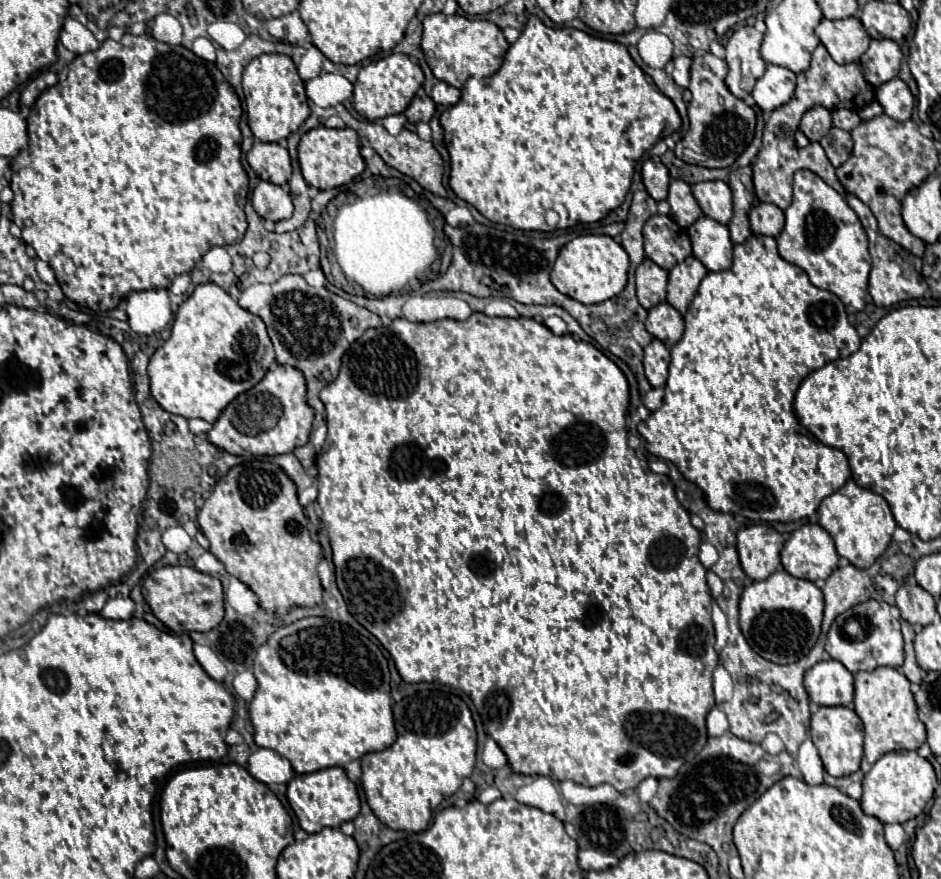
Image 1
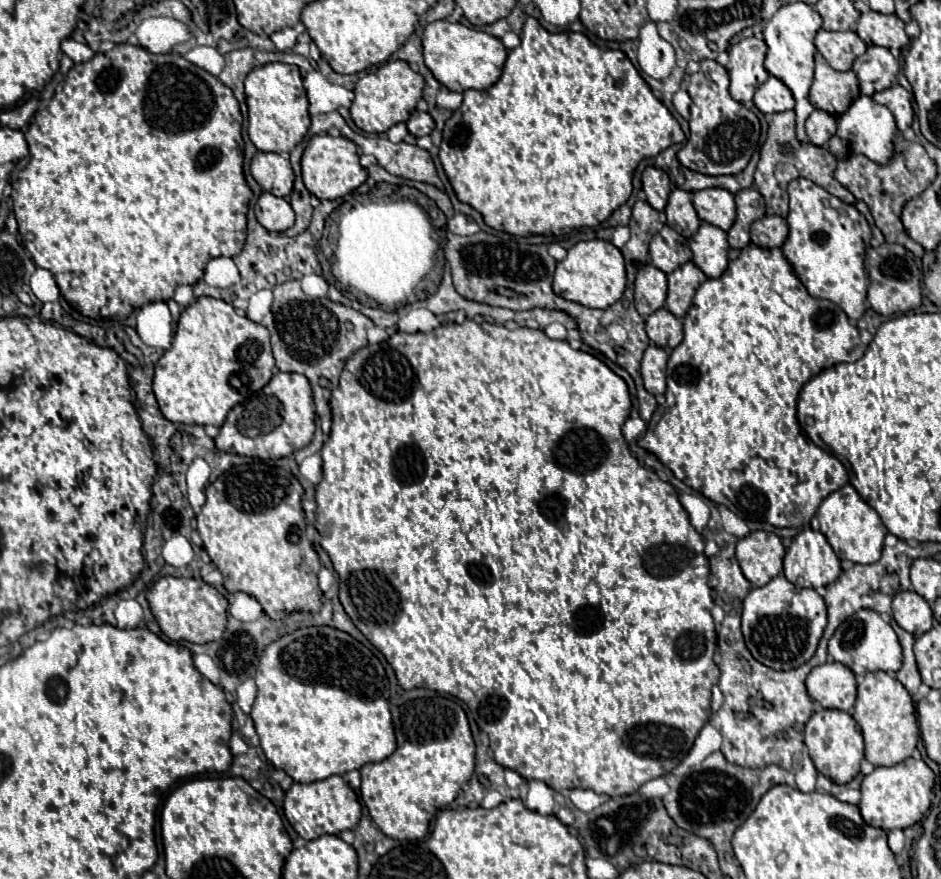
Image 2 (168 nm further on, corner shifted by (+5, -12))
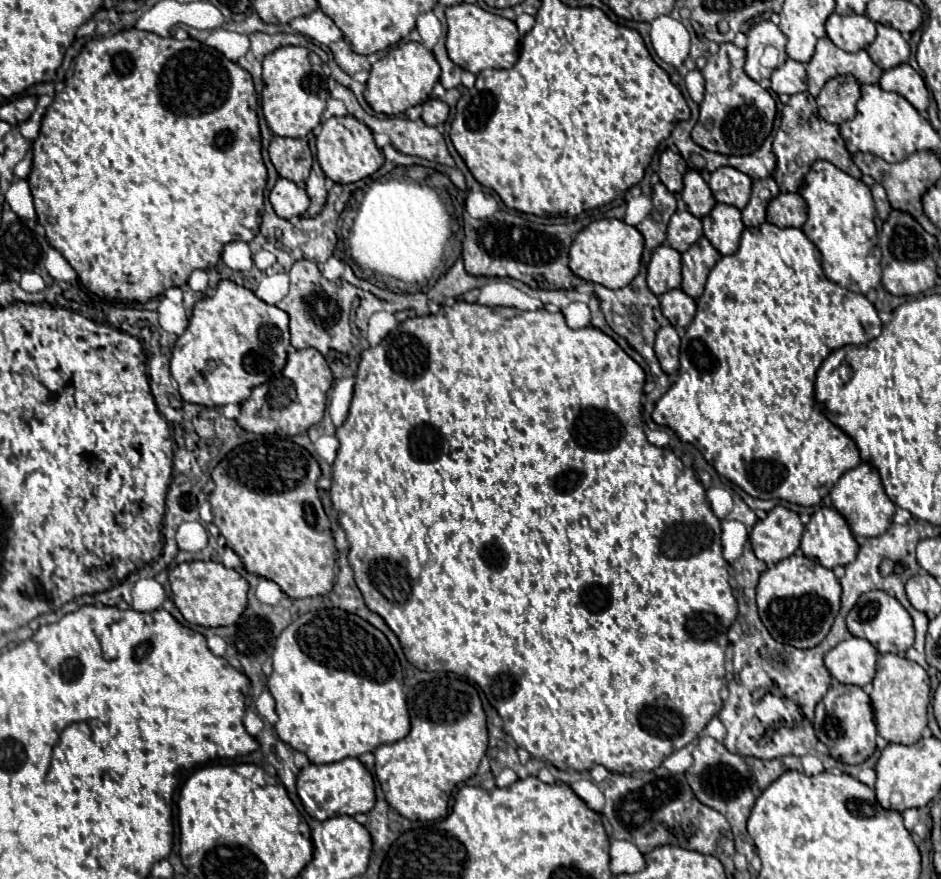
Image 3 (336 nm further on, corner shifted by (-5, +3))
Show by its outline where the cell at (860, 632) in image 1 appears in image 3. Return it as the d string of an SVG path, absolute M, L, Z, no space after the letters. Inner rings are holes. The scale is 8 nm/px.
M886 591L864 593L848 613L846 625L852 635L868 639L880 653L904 653L914 643L914 625L910 613L896 597L888 595Z

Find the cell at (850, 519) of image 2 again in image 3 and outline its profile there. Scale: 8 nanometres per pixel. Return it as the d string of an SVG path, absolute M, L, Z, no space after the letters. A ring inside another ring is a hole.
M860 463L858 467L846 471L840 477L840 481L832 487L830 497L832 497L834 509L844 515L844 519L848 521L854 535L878 537L892 525L892 515L896 511L896 505L884 493L880 473L876 473L876 467L870 463Z

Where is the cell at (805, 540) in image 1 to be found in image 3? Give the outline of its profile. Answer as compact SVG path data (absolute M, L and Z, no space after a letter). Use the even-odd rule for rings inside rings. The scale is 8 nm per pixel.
M822 507L806 525L800 549L808 559L818 559L820 565L832 569L852 563L858 553L858 543L846 519L834 507Z

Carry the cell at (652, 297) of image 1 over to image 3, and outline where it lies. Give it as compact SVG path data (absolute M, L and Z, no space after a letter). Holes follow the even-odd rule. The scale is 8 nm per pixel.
M660 245L648 265L648 287L654 295L664 295L670 289L680 287L680 253L670 245Z

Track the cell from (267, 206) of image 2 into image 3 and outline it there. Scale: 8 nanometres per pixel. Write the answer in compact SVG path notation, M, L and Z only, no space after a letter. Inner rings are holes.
M280 177L270 193L270 203L278 217L290 219L296 215L304 215L304 211L310 207L310 197L294 181Z

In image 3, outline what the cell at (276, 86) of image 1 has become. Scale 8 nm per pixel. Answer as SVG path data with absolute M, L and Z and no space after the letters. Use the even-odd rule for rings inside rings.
M280 47L264 59L262 113L274 135L304 139L318 123L326 109L330 93L320 59L306 47Z

